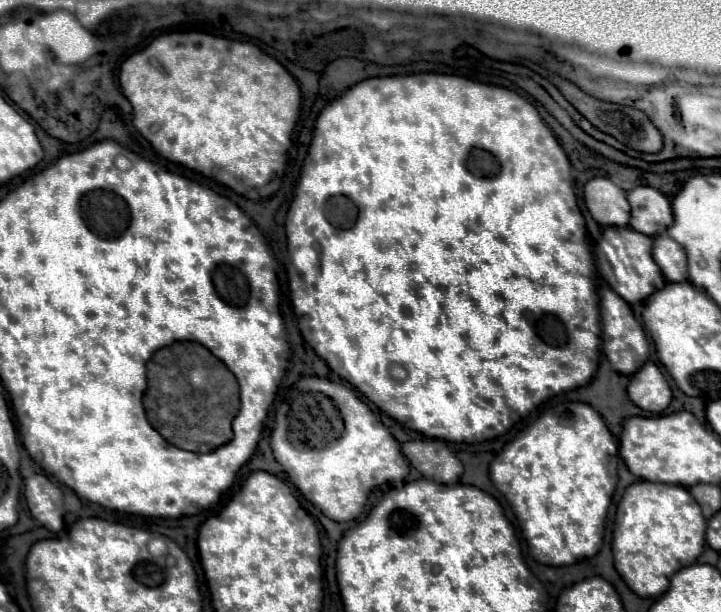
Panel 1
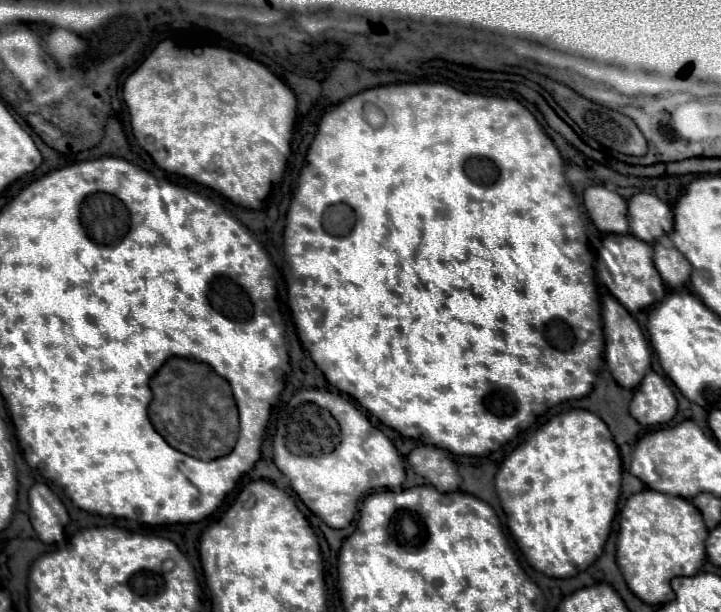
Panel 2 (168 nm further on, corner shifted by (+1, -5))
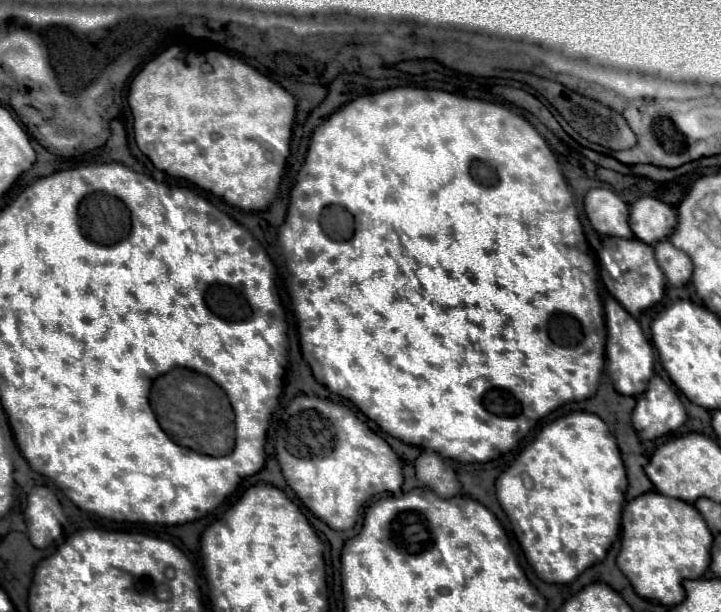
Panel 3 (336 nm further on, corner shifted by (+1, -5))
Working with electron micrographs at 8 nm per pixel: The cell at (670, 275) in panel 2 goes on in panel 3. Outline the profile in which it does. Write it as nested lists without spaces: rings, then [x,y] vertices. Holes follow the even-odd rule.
[[[661,240],[655,244],[655,258],[671,286],[685,286],[689,282],[693,274],[693,262],[669,240]]]

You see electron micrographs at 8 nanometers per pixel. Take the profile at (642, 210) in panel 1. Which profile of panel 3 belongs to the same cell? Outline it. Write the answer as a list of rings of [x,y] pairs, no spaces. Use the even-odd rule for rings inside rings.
[[[641,198],[631,206],[629,226],[641,242],[655,244],[673,234],[677,224],[677,212],[673,206],[657,198]]]

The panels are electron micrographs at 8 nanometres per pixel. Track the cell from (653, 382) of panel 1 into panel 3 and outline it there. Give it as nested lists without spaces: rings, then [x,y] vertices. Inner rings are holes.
[[[653,376],[647,384],[647,390],[637,396],[633,410],[633,428],[643,440],[655,440],[669,432],[675,432],[687,420],[687,412],[675,394],[675,390]]]

